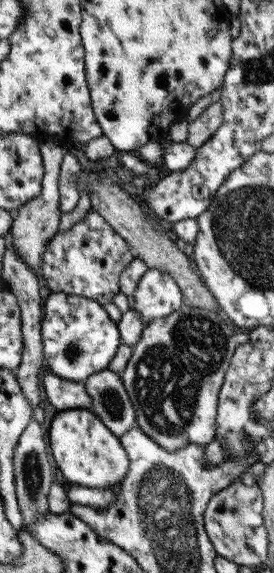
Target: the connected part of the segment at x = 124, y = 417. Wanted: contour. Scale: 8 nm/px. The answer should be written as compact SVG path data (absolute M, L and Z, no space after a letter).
M107 369L85 379L83 389L91 398L89 411L115 436L123 435L135 425L135 412L121 379Z

